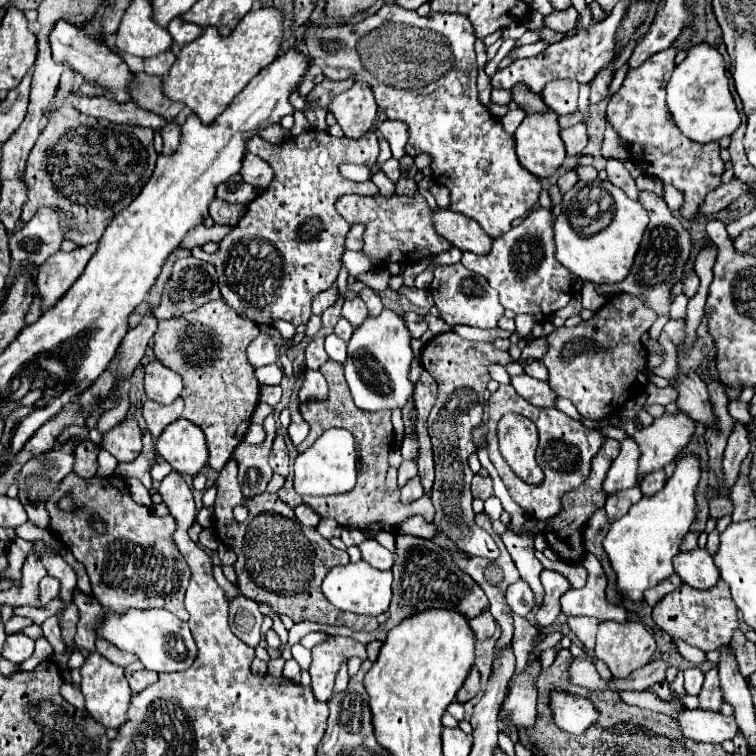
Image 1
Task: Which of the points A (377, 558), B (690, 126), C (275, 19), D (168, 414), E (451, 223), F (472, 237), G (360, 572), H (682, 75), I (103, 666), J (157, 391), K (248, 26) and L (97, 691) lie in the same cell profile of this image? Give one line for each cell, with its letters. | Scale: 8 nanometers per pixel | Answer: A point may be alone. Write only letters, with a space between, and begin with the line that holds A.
A
B H
C K
D
E F
G
I L
J

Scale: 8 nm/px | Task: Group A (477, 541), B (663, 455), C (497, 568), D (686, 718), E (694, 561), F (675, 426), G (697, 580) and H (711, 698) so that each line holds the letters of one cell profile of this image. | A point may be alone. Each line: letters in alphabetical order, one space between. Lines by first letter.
A
B F
C
D
E G
H

